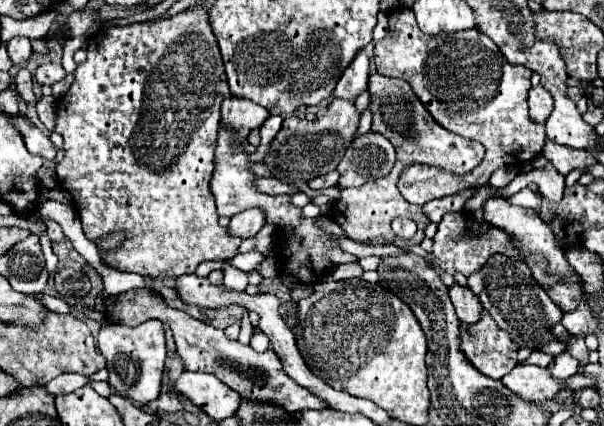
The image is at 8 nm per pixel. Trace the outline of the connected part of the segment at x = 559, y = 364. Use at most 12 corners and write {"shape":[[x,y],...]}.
{"shape":[[568,352],[554,358],[550,368],[556,380],[574,376],[578,360]]}

